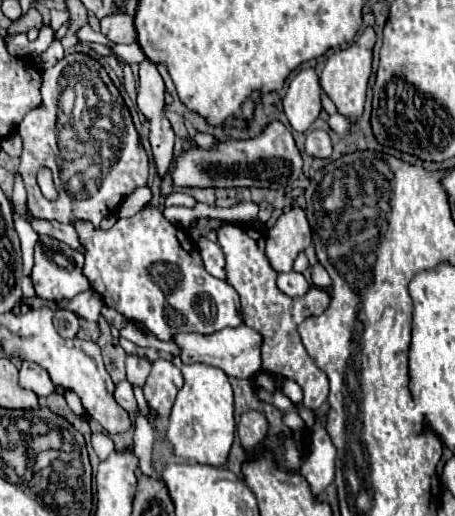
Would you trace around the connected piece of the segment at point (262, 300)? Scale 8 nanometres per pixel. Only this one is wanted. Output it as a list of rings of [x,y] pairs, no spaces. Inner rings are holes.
[[[224,225],[220,231],[218,231],[218,243],[224,251],[224,257],[226,257],[226,281],[236,289],[236,293],[240,295],[240,303],[242,303],[242,319],[246,325],[258,329],[264,337],[264,343],[262,343],[262,371],[274,375],[274,377],[284,377],[284,379],[292,379],[296,381],[302,391],[304,391],[304,399],[302,399],[302,405],[310,411],[318,411],[320,405],[326,401],[328,397],[328,381],[326,381],[326,375],[314,365],[314,361],[308,357],[300,337],[298,337],[298,325],[310,317],[310,315],[322,315],[328,305],[330,305],[330,295],[328,291],[324,289],[318,289],[318,287],[310,287],[302,297],[288,297],[284,295],[278,285],[276,285],[276,273],[274,269],[270,267],[270,263],[266,261],[266,255],[264,255],[264,235],[258,233],[256,229],[252,227],[240,227],[240,225]]]

